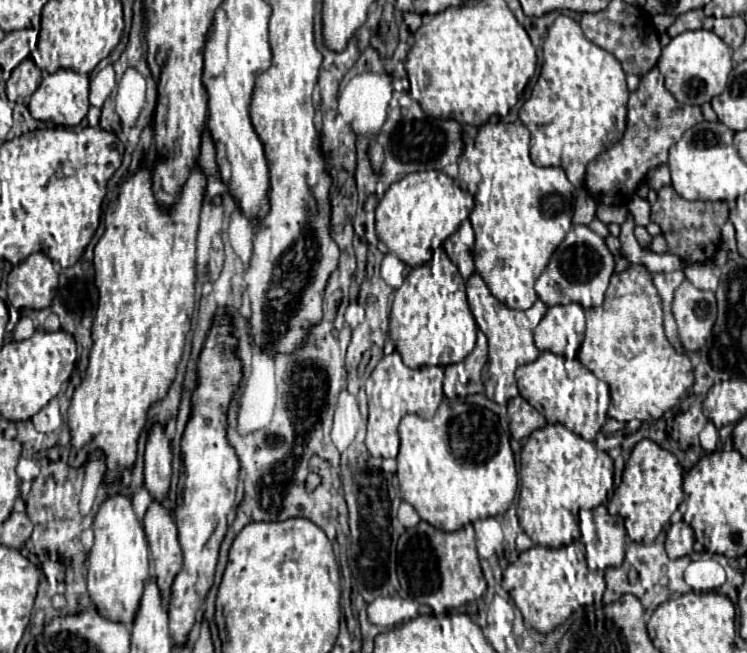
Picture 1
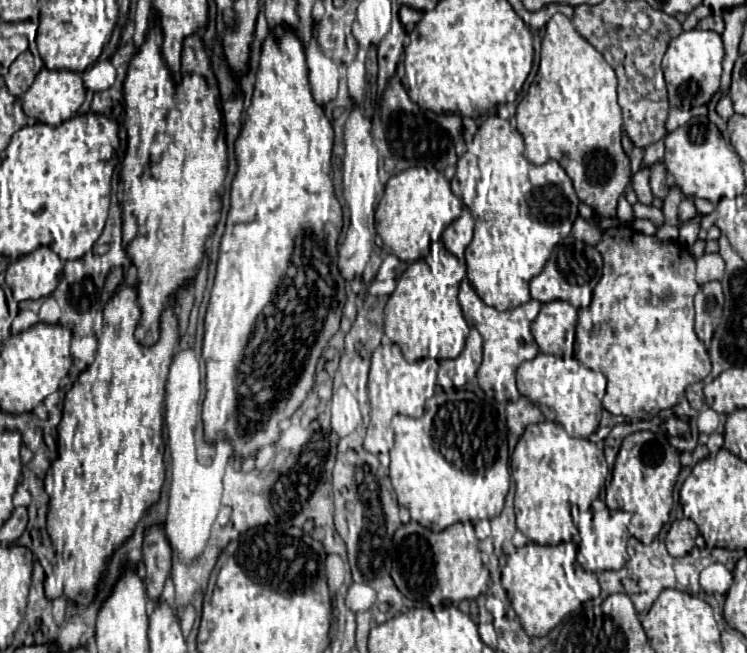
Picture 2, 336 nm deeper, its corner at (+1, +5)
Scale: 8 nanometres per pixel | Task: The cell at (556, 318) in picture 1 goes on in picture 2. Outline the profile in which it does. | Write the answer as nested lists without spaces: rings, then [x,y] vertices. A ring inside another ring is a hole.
[[[554,300],[542,306],[532,324],[532,336],[540,352],[562,356],[566,342],[566,357],[573,357],[576,327],[570,328],[576,325],[576,308],[570,302]]]

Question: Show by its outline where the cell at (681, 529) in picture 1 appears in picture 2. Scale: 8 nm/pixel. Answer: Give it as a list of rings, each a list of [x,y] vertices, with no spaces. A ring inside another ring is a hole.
[[[688,518],[674,520],[668,534],[666,534],[668,554],[674,558],[686,556],[694,548],[694,541],[698,535],[698,528],[692,520]]]

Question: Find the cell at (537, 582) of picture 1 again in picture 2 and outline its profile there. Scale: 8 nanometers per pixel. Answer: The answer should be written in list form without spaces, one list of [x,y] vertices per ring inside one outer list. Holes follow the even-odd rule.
[[[528,542],[506,558],[502,568],[502,586],[508,592],[512,608],[516,610],[528,636],[546,636],[560,620],[583,604],[601,604],[599,572],[584,570],[576,561],[577,546],[573,542],[540,545]]]

